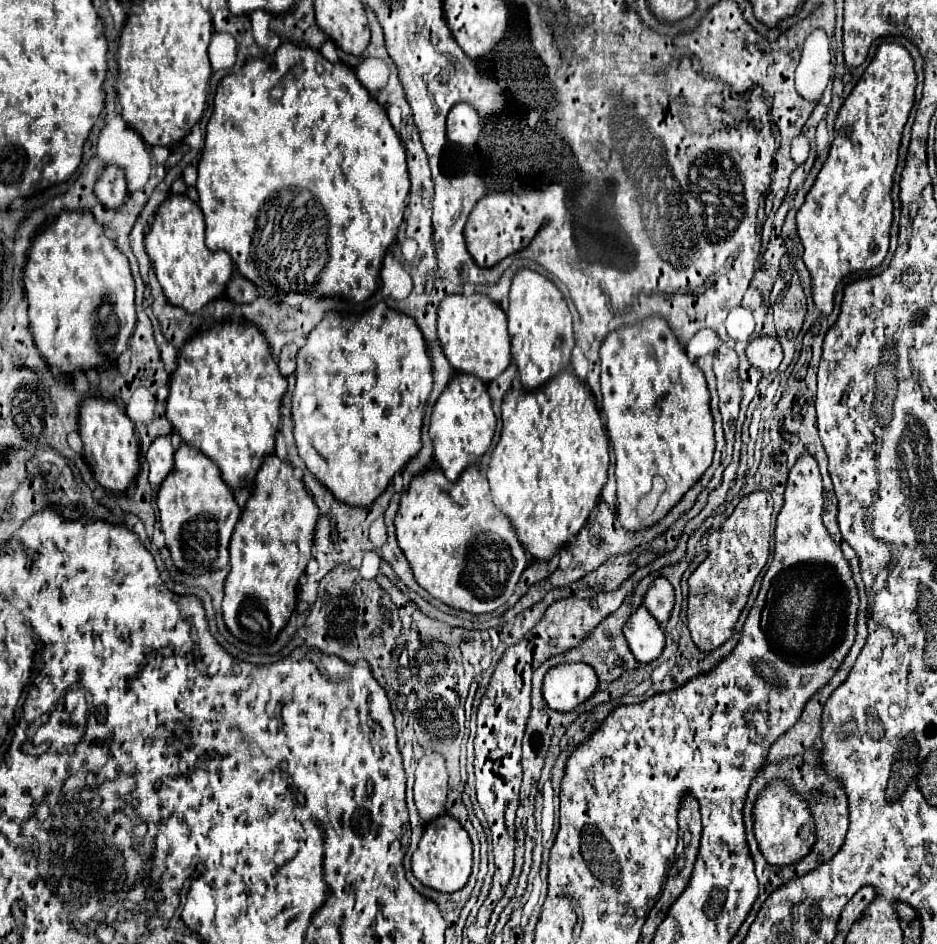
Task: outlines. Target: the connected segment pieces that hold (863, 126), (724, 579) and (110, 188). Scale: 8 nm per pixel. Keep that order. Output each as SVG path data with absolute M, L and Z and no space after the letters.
M882 43L866 67L864 75L844 101L836 117L836 139L832 143L830 155L822 165L822 171L816 177L810 193L806 195L804 205L796 215L798 235L804 245L804 263L812 275L812 297L816 307L822 313L832 313L832 299L836 285L852 271L868 271L882 263L888 253L890 225L892 225L892 181L898 163L898 149L902 139L902 129L908 121L908 115L914 105L916 89L916 71L914 59L908 49L900 43Z
M768 491L746 495L726 519L722 527L720 547L710 551L708 557L688 579L688 629L694 645L702 653L718 649L732 637L732 629L748 601L754 579L766 565L770 553L770 515L774 499Z
M116 165L104 167L96 179L94 195L104 209L120 209L128 197L128 185L126 185L124 171Z

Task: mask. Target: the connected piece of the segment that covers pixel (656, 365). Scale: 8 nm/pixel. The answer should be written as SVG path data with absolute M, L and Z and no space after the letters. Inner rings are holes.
M648 317L644 319L642 323L636 323L636 325L628 325L628 327L622 327L618 331L612 331L604 343L602 343L602 349L600 349L600 359L602 359L602 373L600 373L600 383L602 383L602 409L601 416L605 421L605 427L608 427L608 439L610 445L612 445L614 455L616 455L616 483L618 483L618 507L616 507L616 513L618 513L618 521L628 529L628 531L642 531L642 529L648 529L650 525L656 525L660 523L674 505L678 505L678 501L684 497L684 493L704 475L704 471L710 467L712 463L712 455L714 455L714 431L712 431L712 413L710 413L710 391L706 387L706 379L704 379L704 373L686 357L686 351L680 347L674 331L668 327L668 323L660 317ZM654 477L662 477L666 481L666 491L662 493L660 497L660 503L658 507L654 509L654 513L648 517L648 519L640 519L636 509L638 509L638 501L652 489Z

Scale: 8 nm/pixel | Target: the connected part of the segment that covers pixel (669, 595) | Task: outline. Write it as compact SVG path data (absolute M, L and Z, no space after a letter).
M658 577L654 581L654 585L648 589L646 593L646 601L644 607L660 621L666 623L670 619L670 613L674 609L674 589L668 583L668 579Z

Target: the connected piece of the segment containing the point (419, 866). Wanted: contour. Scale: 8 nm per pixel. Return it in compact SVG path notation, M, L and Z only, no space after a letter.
M442 815L428 823L420 839L420 845L412 855L414 877L426 887L432 887L442 893L454 893L466 885L470 871L472 871L472 841L466 829L450 815Z

